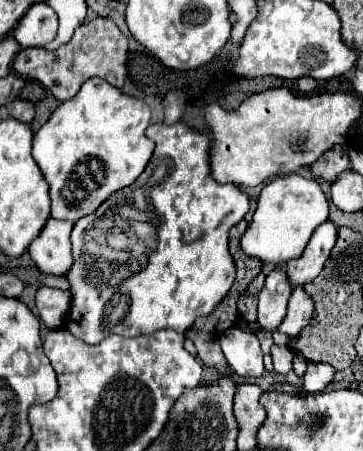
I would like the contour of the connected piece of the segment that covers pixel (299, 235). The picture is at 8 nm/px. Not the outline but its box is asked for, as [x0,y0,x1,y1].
[241,174,329,266]

